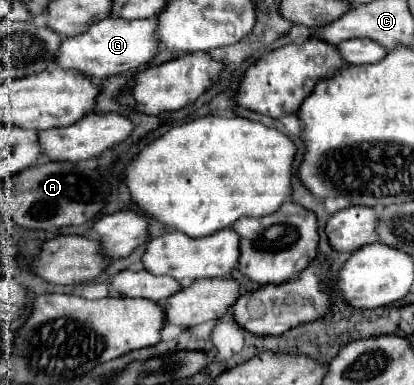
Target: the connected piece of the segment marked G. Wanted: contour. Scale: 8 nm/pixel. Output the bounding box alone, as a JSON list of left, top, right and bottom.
[55,18,157,80]

